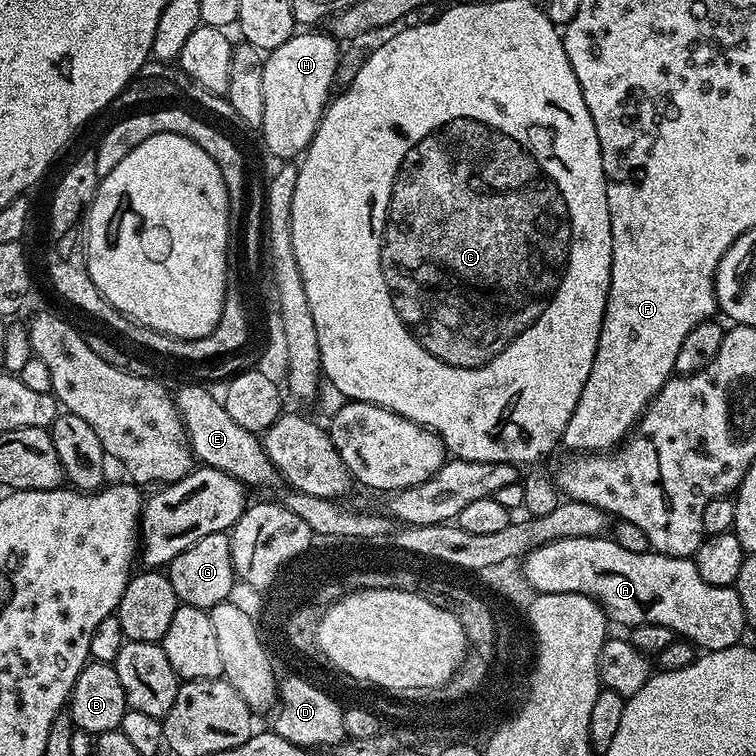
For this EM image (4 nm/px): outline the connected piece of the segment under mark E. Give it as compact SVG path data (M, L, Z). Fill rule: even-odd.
M197 383L184 384L174 392L176 408L184 423L193 457L201 465L232 475L245 486L258 484L264 488L267 484L277 483L276 467L270 462L261 437L257 433L245 430L243 426L238 426L238 422L234 422L234 418L230 418L230 414L226 414L223 403L217 397L215 400L203 388L203 383Z

